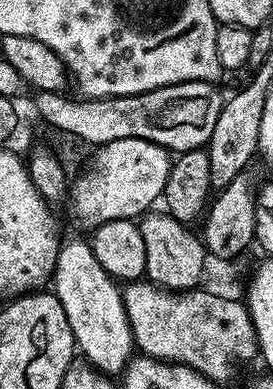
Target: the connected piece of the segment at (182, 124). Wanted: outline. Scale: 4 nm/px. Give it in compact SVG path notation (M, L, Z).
M182 81L148 93L92 99L38 91L34 94L35 109L43 116L45 124L84 141L90 147L108 145L117 139L145 139L178 155L190 149L204 148L213 135L213 123L217 123L225 100L217 86L209 81Z

